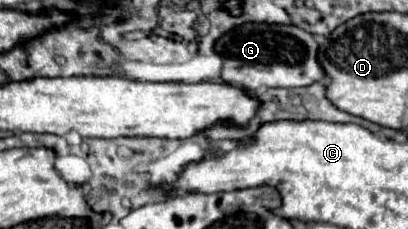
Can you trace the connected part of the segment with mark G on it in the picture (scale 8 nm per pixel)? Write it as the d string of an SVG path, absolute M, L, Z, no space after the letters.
M245 22L239 28L225 32L215 42L215 52L223 60L221 78L227 84L243 86L247 90L263 88L295 88L307 86L325 78L323 68L317 62L319 44L309 32L293 24L255 24Z

